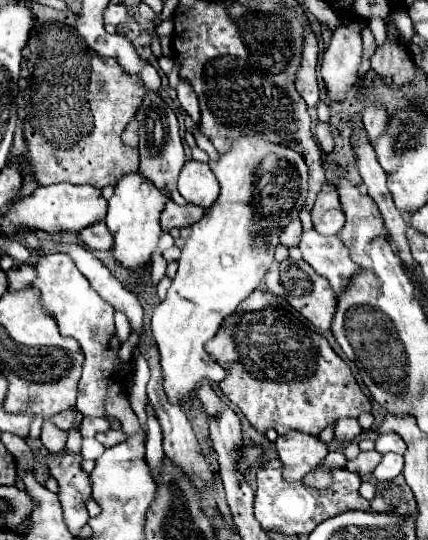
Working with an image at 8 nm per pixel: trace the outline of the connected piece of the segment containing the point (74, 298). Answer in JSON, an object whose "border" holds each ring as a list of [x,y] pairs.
{"border":[[[66,253],[44,255],[36,265],[36,279],[34,281],[36,281],[34,287],[38,287],[42,293],[42,301],[44,301],[46,309],[56,317],[60,333],[66,337],[74,337],[86,355],[82,377],[78,383],[76,409],[82,415],[108,417],[104,413],[104,399],[106,399],[108,381],[114,379],[118,375],[118,371],[128,375],[134,369],[134,363],[116,365],[116,351],[120,349],[120,343],[116,339],[116,329],[114,329],[114,309],[106,301],[96,297],[89,281],[80,273]]]}

